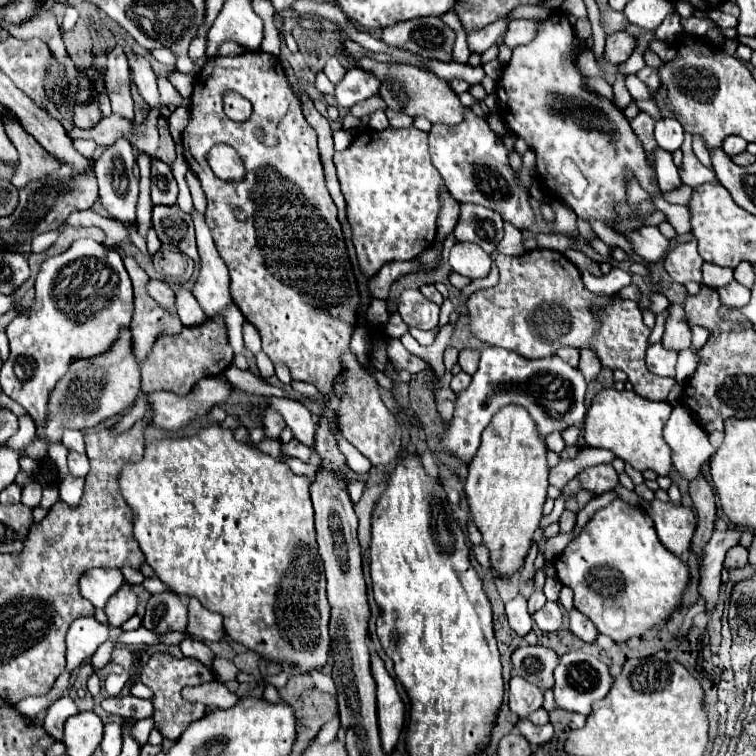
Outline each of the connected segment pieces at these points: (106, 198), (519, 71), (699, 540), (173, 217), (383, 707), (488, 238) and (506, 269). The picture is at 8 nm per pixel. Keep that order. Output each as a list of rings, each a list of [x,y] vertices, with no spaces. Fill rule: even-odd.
[[[117,141],[111,147],[103,149],[103,155],[95,161],[95,175],[99,179],[99,201],[109,211],[109,215],[123,225],[131,225],[135,221],[135,205],[139,195],[139,181],[133,177],[133,147],[127,141]]]
[[[563,11],[539,19],[533,41],[513,49],[513,57],[497,81],[501,117],[509,131],[525,139],[537,153],[541,183],[565,201],[577,217],[599,219],[609,227],[621,223],[633,231],[641,227],[641,221],[621,219],[613,211],[613,203],[627,203],[625,179],[635,177],[651,195],[661,195],[661,191],[651,181],[653,171],[629,121],[609,99],[585,87],[577,57],[571,53],[573,37],[575,31]]]
[[[699,475],[695,481],[689,483],[689,493],[691,493],[691,499],[695,503],[695,509],[697,509],[697,529],[695,529],[695,535],[691,539],[691,551],[697,555],[699,559],[699,565],[703,561],[703,545],[711,539],[711,533],[715,529],[715,495],[709,487],[709,483]]]
[[[155,205],[153,207],[153,227],[163,245],[175,245],[179,251],[199,261],[195,245],[195,229],[191,215],[183,213],[177,205]]]
[[[379,655],[371,657],[371,675],[377,685],[377,717],[379,717],[379,733],[385,753],[391,753],[405,721],[405,707],[397,693],[393,677],[387,673],[383,659]]]
[[[461,203],[459,221],[453,233],[457,241],[477,241],[477,245],[481,245],[485,253],[493,253],[503,239],[503,219],[499,213],[487,207]]]
[[[533,249],[525,251],[523,255],[509,257],[509,259],[497,259],[497,269],[499,269],[499,283],[491,289],[481,289],[475,291],[467,299],[467,309],[469,309],[469,329],[471,333],[479,339],[485,341],[493,347],[503,347],[509,351],[515,351],[527,359],[541,359],[553,355],[559,347],[573,345],[573,347],[593,347],[595,353],[601,359],[603,367],[609,369],[621,369],[627,373],[629,381],[633,383],[633,391],[645,399],[651,401],[667,401],[669,391],[675,385],[675,379],[671,377],[657,377],[647,371],[645,367],[645,351],[647,351],[647,337],[651,329],[645,327],[641,311],[635,301],[627,299],[615,299],[609,301],[611,297],[595,295],[585,289],[581,281],[581,273],[577,267],[563,255],[551,249]],[[599,303],[601,305],[601,323],[597,325],[593,319],[591,305]]]

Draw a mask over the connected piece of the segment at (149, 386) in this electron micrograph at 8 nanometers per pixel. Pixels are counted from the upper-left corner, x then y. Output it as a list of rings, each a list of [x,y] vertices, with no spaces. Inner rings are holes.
[[[215,317],[207,319],[195,327],[183,327],[175,337],[159,337],[155,341],[147,361],[141,365],[141,391],[173,391],[173,393],[189,393],[195,381],[203,377],[213,377],[223,373],[233,363],[233,349],[227,339],[227,329],[223,321],[215,321]]]

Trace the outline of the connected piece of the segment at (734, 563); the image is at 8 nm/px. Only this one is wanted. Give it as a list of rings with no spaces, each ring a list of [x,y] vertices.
[[[735,545],[733,549],[727,551],[725,557],[725,567],[727,569],[737,569],[737,567],[745,567],[747,565],[747,549],[741,545]]]

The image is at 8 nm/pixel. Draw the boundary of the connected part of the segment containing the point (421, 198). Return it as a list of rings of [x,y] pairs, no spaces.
[[[415,127],[409,129],[393,129],[385,131],[365,129],[355,137],[351,147],[333,155],[333,163],[337,167],[337,179],[341,191],[347,201],[347,221],[351,225],[351,239],[357,251],[359,267],[365,277],[373,277],[385,263],[391,261],[411,261],[421,251],[435,243],[437,233],[437,213],[439,213],[439,195],[437,189],[443,185],[443,179],[431,165],[431,157],[427,151],[427,133]]]

